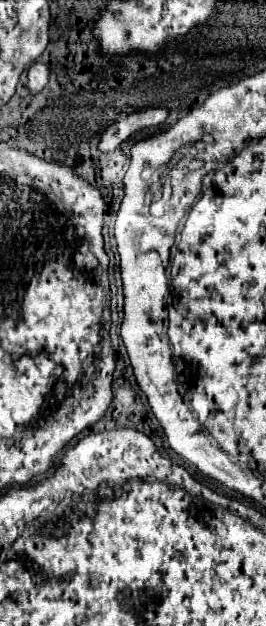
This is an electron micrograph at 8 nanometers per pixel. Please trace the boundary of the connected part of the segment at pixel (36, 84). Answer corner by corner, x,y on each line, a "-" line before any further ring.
36,62
30,66
28,70
28,82
26,86
32,90
32,92
40,92
46,82
48,82
48,76
50,76
50,68
44,64
44,62

